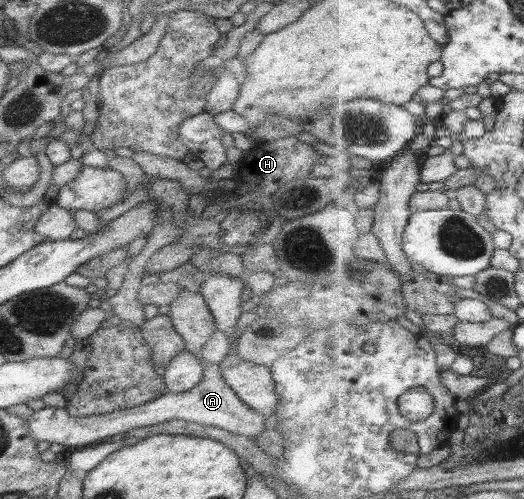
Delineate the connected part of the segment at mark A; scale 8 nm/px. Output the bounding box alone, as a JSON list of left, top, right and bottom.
[29,363,265,449]

